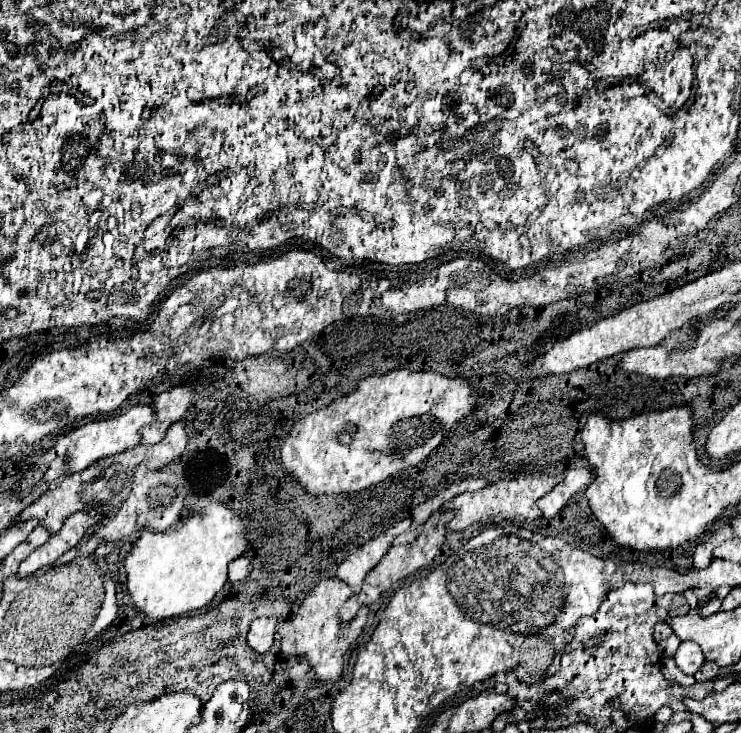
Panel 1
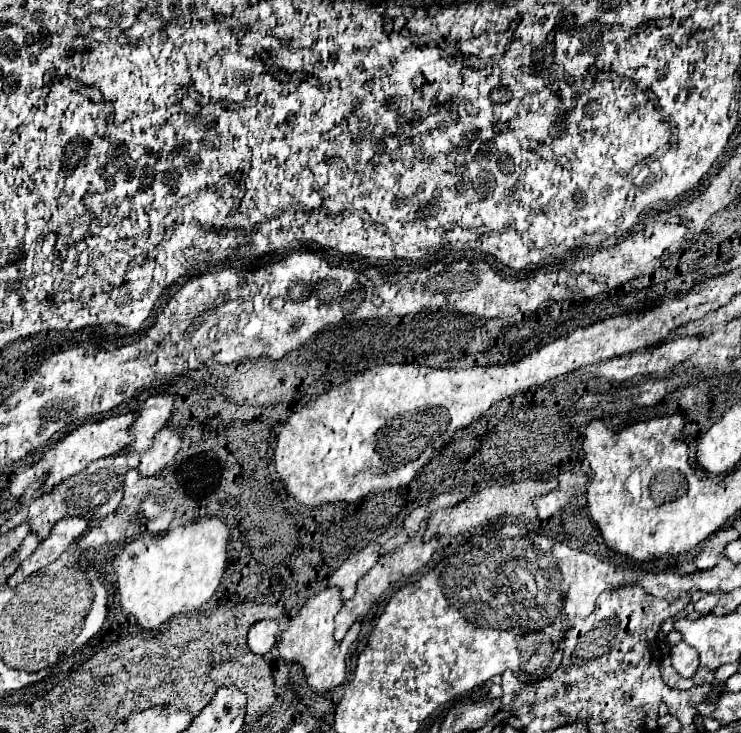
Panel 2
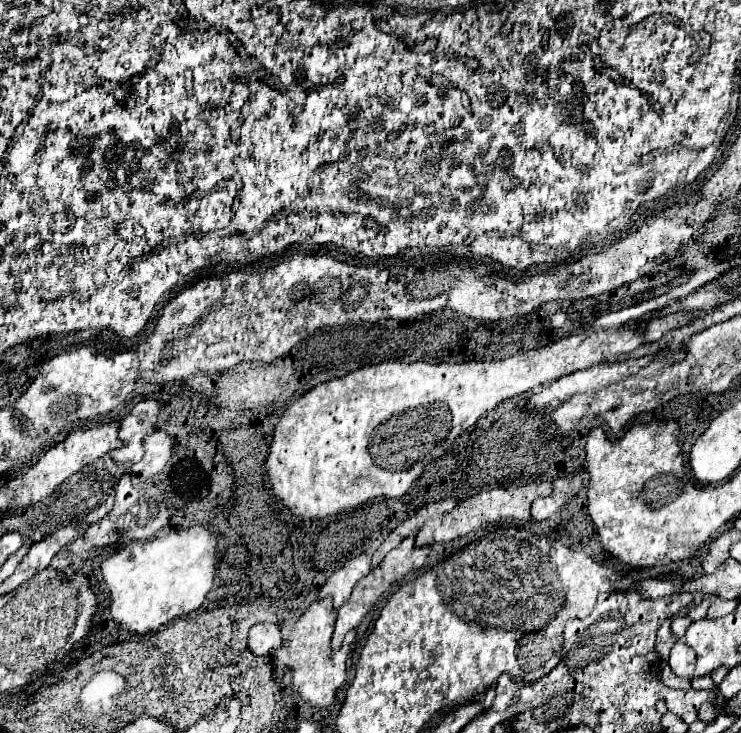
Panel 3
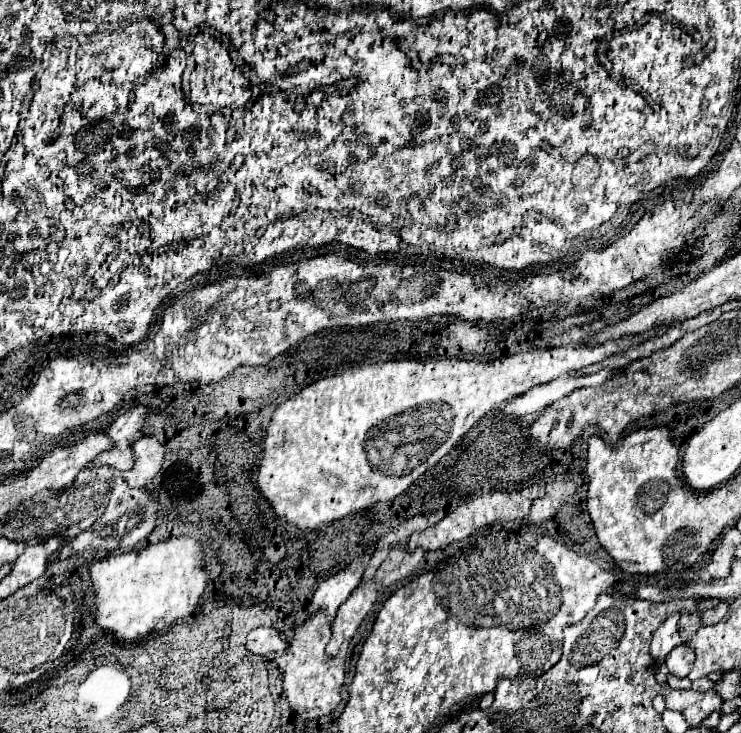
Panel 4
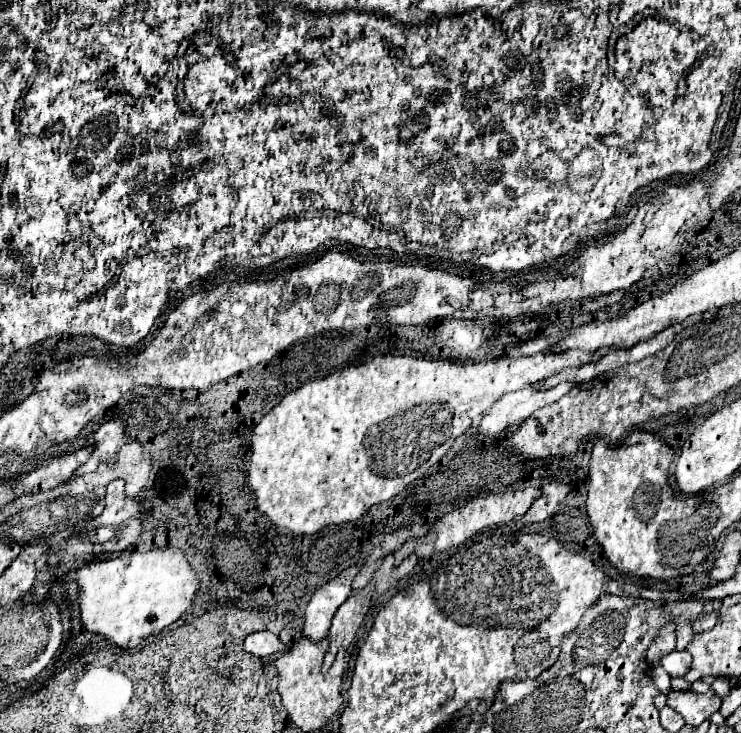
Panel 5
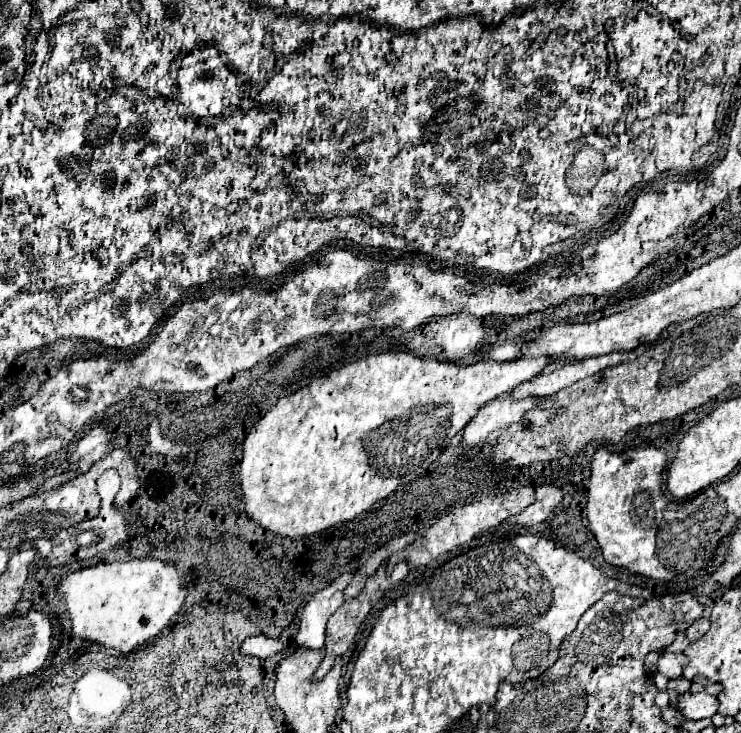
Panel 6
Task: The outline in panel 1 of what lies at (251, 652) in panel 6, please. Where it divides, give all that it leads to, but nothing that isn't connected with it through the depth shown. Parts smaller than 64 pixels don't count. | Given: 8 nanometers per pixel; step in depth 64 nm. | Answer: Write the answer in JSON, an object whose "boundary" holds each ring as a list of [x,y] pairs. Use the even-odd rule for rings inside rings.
{"boundary":[[[256,618],[248,630],[248,644],[258,652],[270,650],[276,634],[276,618]]]}

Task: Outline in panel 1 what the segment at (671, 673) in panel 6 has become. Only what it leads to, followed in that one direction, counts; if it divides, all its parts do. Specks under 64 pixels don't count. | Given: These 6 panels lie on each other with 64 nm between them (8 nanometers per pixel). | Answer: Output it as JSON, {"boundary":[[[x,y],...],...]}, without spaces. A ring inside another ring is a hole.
{"boundary":[[[682,642],[674,660],[682,672],[696,674],[698,668],[704,664],[704,654],[696,642]]]}

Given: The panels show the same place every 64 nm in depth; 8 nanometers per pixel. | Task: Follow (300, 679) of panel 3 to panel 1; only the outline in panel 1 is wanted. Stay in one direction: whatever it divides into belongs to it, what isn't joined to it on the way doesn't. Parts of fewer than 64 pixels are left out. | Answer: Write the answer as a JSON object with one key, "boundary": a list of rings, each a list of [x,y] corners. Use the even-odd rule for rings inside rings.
{"boundary":[[[324,578],[316,588],[310,590],[310,594],[304,598],[300,610],[296,616],[288,618],[282,628],[280,628],[280,638],[282,638],[282,652],[300,656],[304,654],[310,666],[316,670],[316,674],[326,680],[326,682],[336,682],[342,676],[342,662],[344,654],[351,651],[356,645],[356,638],[360,636],[366,616],[368,616],[368,606],[362,606],[358,614],[352,618],[348,626],[342,624],[340,618],[340,606],[352,596],[352,588],[340,580],[340,578]]]}

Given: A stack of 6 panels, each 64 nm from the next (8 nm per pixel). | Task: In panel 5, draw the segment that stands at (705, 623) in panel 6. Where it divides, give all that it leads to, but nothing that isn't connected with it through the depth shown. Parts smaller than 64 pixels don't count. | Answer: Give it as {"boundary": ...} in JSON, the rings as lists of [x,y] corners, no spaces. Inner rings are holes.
{"boundary":[[[706,612],[706,614],[700,614],[694,622],[694,632],[706,632],[710,630],[714,624],[718,622],[718,614],[716,612]]]}

